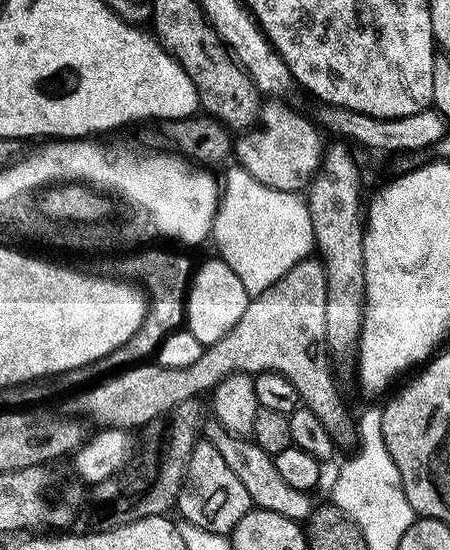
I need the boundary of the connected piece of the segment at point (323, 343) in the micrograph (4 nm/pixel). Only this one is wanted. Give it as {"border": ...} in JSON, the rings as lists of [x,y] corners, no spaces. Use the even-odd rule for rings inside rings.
{"border":[[[308,259],[300,262],[280,282],[274,283],[264,294],[252,297],[245,315],[241,315],[241,323],[221,339],[221,343],[210,346],[201,355],[198,363],[193,367],[187,367],[181,371],[169,371],[162,369],[157,363],[140,363],[126,371],[120,372],[114,377],[108,377],[106,381],[88,389],[82,395],[76,396],[75,409],[92,426],[100,430],[126,429],[136,431],[143,429],[150,421],[166,418],[181,403],[202,398],[202,393],[214,394],[215,389],[226,377],[234,373],[246,373],[258,375],[260,373],[276,373],[285,375],[293,387],[297,387],[297,395],[300,402],[321,419],[326,431],[332,437],[333,444],[340,450],[354,450],[357,445],[357,429],[353,424],[353,413],[347,410],[346,405],[339,397],[339,391],[335,387],[335,375],[331,371],[332,354],[327,347],[327,271],[322,260]]]}

